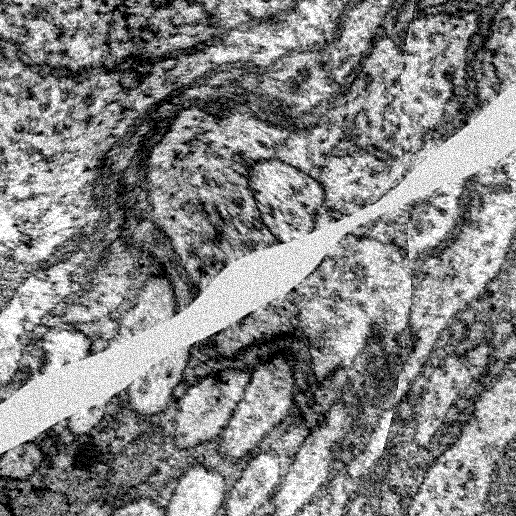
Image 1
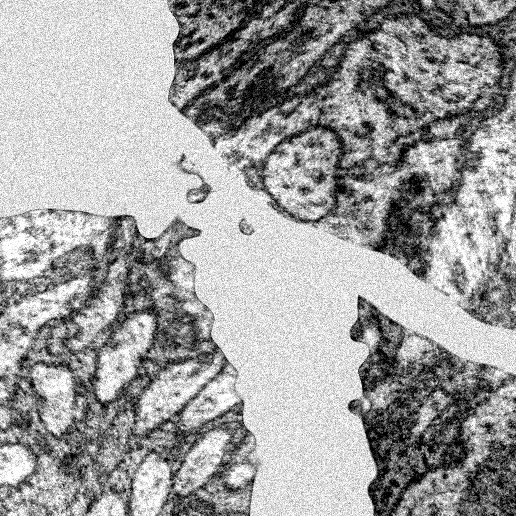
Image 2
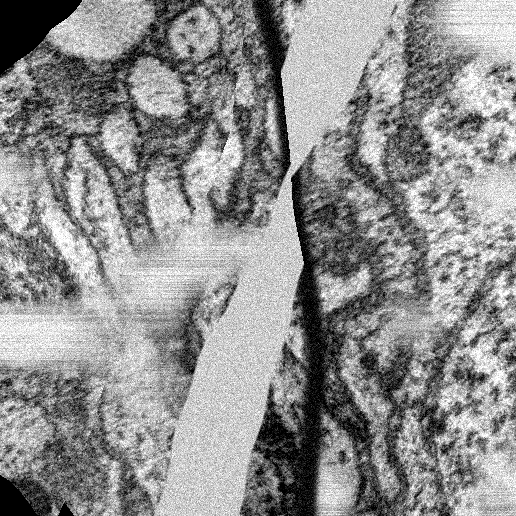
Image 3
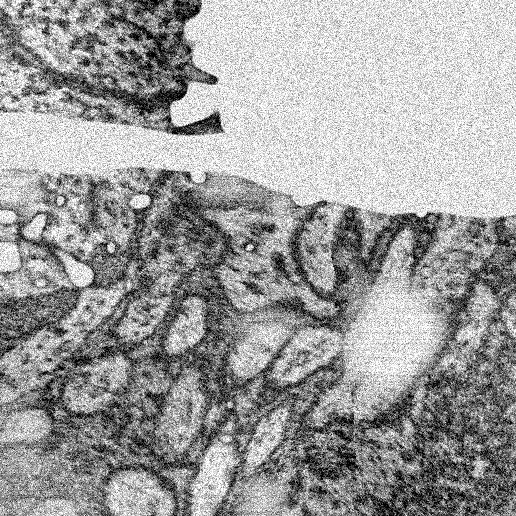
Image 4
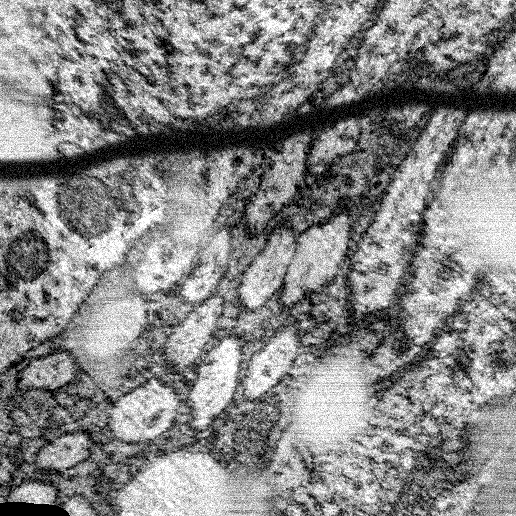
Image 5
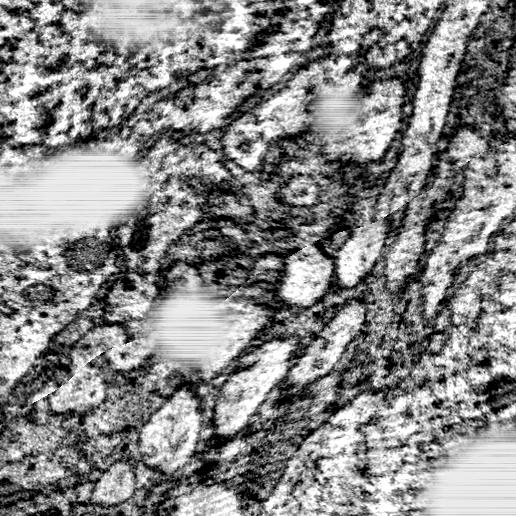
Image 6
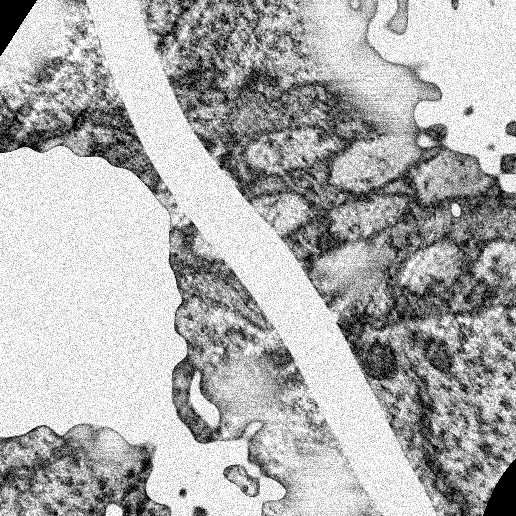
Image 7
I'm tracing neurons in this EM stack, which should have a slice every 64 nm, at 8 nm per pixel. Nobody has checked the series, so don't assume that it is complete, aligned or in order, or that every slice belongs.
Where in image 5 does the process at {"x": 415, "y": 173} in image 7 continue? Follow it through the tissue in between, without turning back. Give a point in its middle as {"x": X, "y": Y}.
{"x": 143, "y": 415}

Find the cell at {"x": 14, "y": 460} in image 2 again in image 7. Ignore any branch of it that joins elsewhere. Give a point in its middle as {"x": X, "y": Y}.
{"x": 505, "y": 264}

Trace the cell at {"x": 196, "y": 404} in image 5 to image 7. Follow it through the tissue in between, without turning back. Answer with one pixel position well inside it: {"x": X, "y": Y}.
{"x": 366, "y": 163}

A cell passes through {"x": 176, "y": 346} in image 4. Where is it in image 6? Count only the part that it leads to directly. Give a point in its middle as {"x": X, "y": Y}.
{"x": 183, "y": 282}

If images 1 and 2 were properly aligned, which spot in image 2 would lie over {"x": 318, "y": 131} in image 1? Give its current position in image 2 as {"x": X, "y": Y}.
{"x": 333, "y": 70}

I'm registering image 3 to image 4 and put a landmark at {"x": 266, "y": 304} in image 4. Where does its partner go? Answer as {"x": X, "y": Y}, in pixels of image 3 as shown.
{"x": 257, "y": 233}

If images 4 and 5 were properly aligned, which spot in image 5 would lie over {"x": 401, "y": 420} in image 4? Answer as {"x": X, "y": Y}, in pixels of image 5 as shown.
{"x": 416, "y": 375}

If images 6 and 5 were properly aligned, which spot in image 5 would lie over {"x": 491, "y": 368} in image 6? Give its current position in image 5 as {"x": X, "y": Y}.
{"x": 495, "y": 383}

